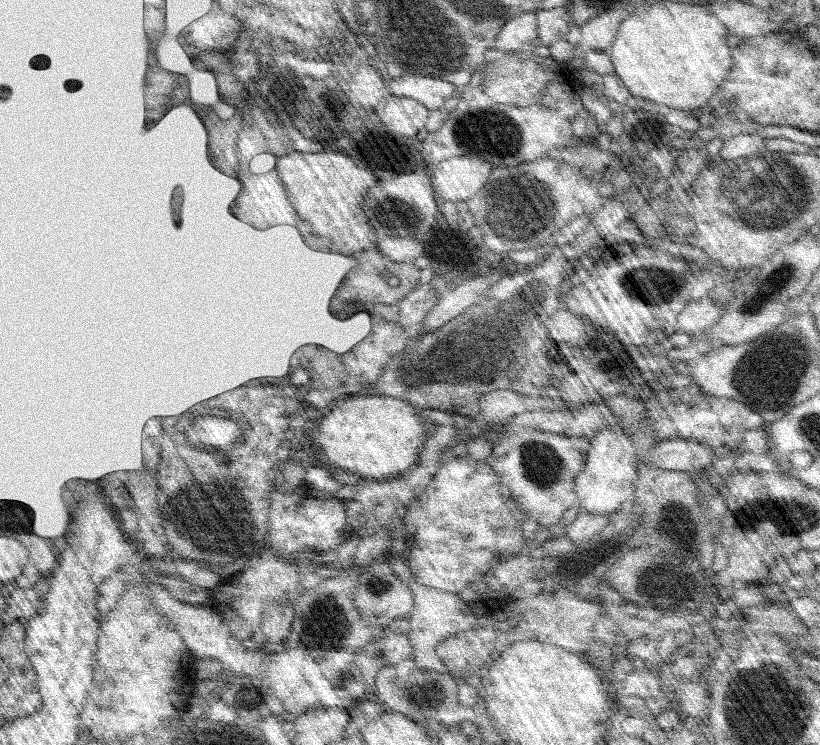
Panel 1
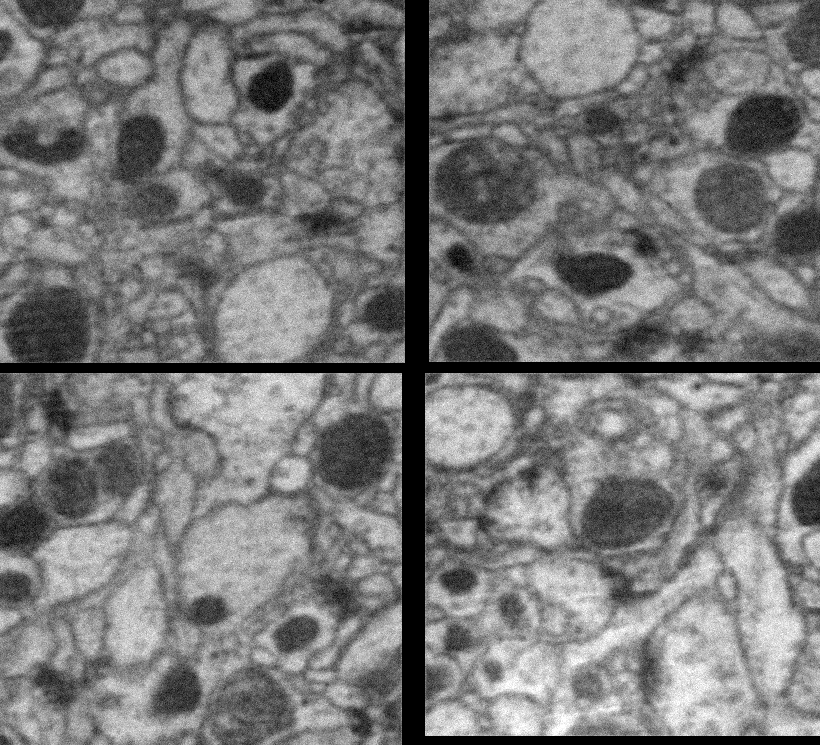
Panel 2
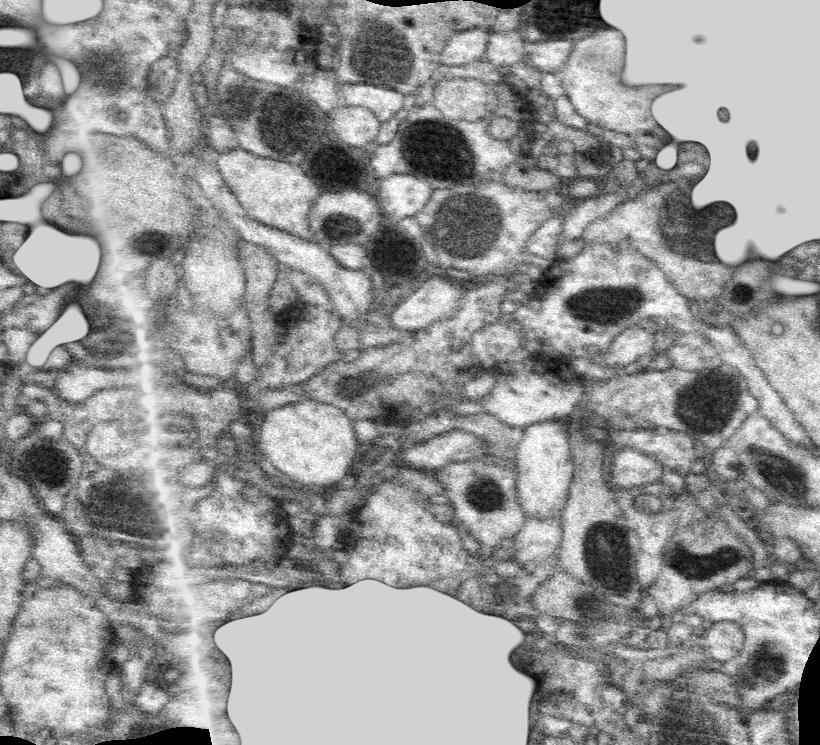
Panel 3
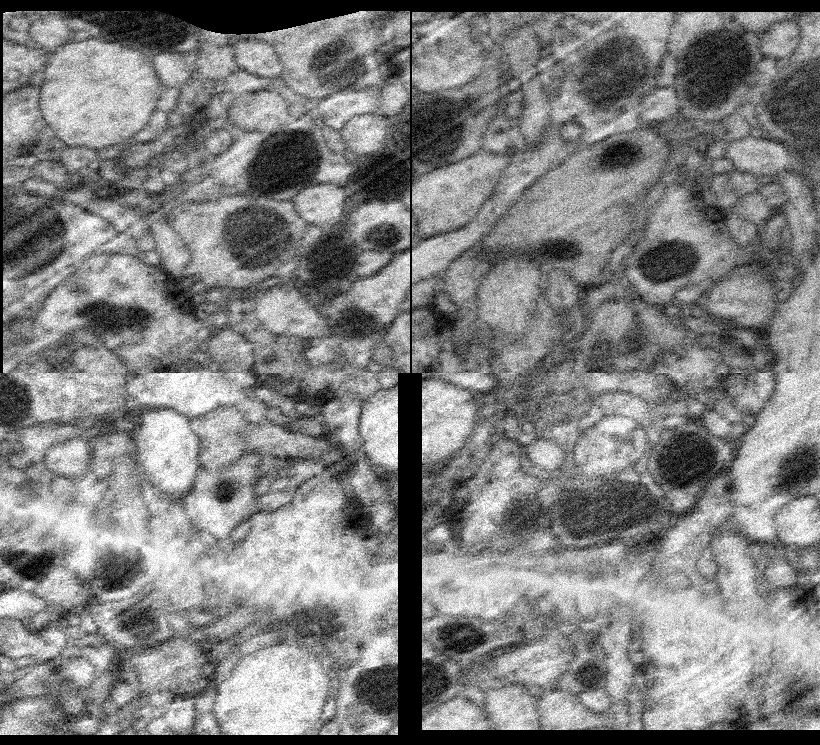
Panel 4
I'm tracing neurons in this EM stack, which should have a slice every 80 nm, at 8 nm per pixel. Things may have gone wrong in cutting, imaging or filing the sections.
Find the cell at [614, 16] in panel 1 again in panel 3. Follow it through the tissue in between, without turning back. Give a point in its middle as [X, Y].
[549, 57]

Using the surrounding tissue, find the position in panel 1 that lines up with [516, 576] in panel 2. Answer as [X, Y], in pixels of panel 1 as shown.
[317, 586]

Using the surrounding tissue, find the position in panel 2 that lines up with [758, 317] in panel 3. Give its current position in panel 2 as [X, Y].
[437, 278]

